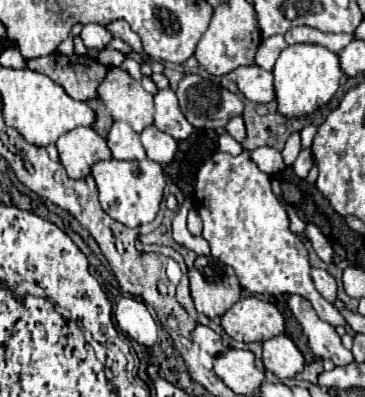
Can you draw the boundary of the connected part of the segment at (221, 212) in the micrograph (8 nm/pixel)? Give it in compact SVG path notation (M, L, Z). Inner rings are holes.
M248 150L240 156L216 152L200 168L196 180L196 210L204 222L202 236L208 240L212 256L234 268L244 290L270 296L300 294L312 302L324 322L346 326L344 316L314 288L308 252L300 238L290 232L286 208L272 192L270 176L258 170Z

